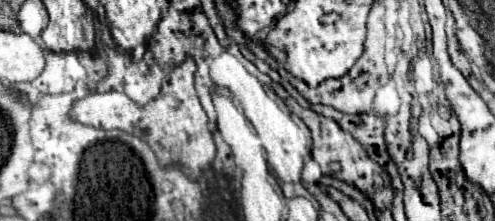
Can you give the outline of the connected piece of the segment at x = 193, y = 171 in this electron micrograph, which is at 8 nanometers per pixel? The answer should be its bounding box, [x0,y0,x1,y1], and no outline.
[72,56,216,178]

